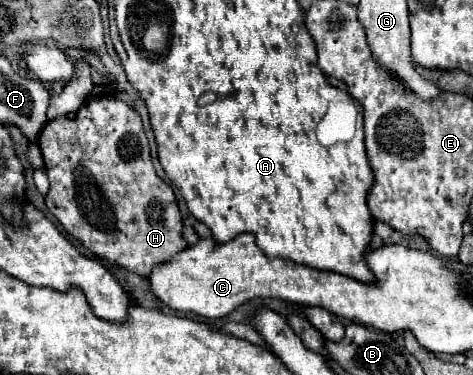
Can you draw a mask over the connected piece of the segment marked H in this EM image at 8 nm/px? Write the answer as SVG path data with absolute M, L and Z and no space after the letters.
M88 95L74 115L48 121L40 133L40 151L50 179L50 191L46 195L48 211L94 255L118 263L136 275L148 275L158 261L170 259L188 247L182 237L182 217L174 191L154 171L142 121L118 97Z

